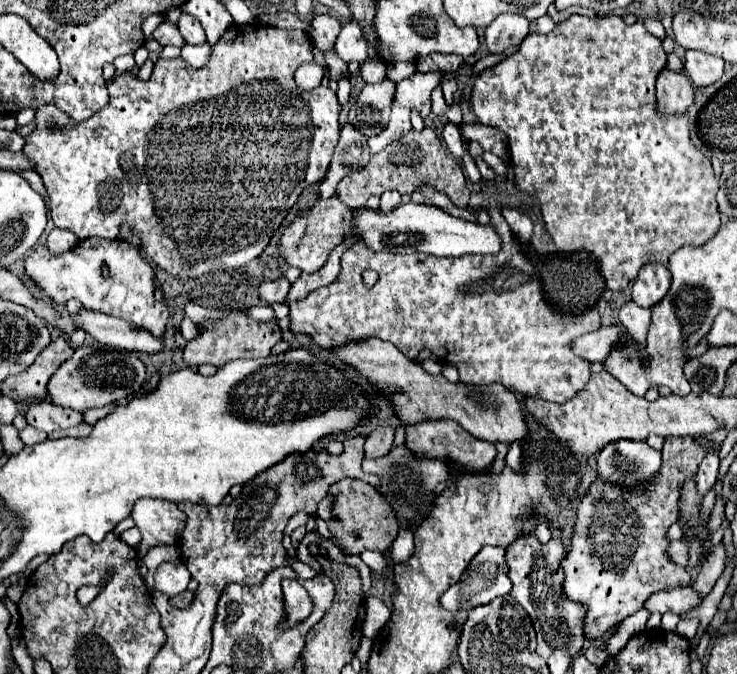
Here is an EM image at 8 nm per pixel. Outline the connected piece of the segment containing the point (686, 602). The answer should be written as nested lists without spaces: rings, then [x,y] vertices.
[[[675,587],[675,589],[653,593],[645,603],[645,607],[651,613],[671,611],[671,613],[677,613],[677,615],[681,615],[681,613],[693,609],[693,607],[699,607],[699,605],[701,605],[701,597],[691,587]]]

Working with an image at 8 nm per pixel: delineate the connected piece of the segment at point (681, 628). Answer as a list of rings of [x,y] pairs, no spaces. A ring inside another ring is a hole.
[[[691,619],[691,621],[679,621],[677,623],[677,633],[681,637],[687,637],[689,641],[697,635],[697,629],[699,629],[699,619]]]

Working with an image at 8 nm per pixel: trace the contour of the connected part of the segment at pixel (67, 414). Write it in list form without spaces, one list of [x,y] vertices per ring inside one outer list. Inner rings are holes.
[[[43,401],[43,403],[27,405],[25,419],[31,427],[45,431],[45,433],[53,433],[57,429],[67,429],[67,427],[79,425],[83,421],[83,415],[73,409],[63,409],[59,405]]]

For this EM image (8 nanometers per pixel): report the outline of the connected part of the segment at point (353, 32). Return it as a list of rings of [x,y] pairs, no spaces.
[[[353,21],[343,23],[341,33],[337,35],[337,41],[335,41],[335,51],[345,63],[349,61],[365,63],[367,61],[367,41],[361,29],[357,27],[357,23]]]

